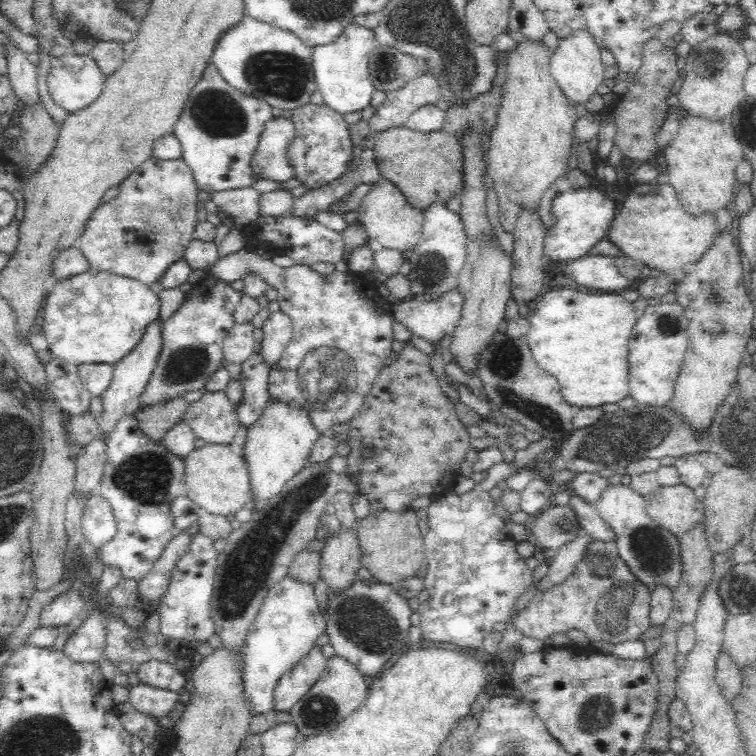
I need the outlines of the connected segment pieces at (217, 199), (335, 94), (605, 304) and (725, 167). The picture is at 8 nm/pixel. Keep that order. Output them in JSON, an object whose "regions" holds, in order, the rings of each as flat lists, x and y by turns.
{"regions":[[[244,187,212,192,210,198,217,207,229,214,234,226,241,229,248,223,256,222,260,195,253,187]],[[350,24,336,41,313,48,312,62,317,90,324,98,324,105,340,115,360,113,370,104,375,87,369,78,369,58,378,47,373,29]],[[570,288,550,290,536,299,536,308,528,316,530,330,524,339,536,364,554,376,564,400,578,409,617,403,628,396,628,342,638,316,636,308,620,294,586,294]],[[698,115,686,116,680,123,677,135,670,141,661,153,666,156,666,170,668,170,668,184,674,186,676,198,680,198,680,204,688,214,704,214,711,211,711,214,720,210,731,209,731,201,735,196,735,186,738,184,736,177,736,167,745,158,741,149,740,141,736,138,728,120,708,120]]]}

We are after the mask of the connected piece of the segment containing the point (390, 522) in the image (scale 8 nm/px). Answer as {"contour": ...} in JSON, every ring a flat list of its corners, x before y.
{"contour":[[382,511,358,518,356,532,361,549,361,564,378,582,395,585,400,581,419,576,418,570,426,563,424,536,418,526,416,511]]}

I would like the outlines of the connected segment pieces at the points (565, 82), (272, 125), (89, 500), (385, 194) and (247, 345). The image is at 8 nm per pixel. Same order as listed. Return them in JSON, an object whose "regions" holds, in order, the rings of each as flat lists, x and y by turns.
{"regions":[[[576,30,572,35,559,40,558,48,552,54,549,70,558,87,564,92,572,105,586,105,597,94,598,87,604,82,605,65,601,61,599,44,596,44,588,30]],[[279,115,266,122,252,158,252,167,262,179,286,184,293,178,288,156,285,156,285,148,293,139,293,127,292,121]],[[98,494,85,498,81,526,85,538,98,550,117,534,112,507]],[[387,179,361,199,358,212,358,219,365,226,369,240,379,248,394,249,404,254,422,238,423,211,412,206,399,188]],[[252,323,235,324,225,336,222,350,223,359,234,364,242,364,254,354,254,333,257,331]]]}

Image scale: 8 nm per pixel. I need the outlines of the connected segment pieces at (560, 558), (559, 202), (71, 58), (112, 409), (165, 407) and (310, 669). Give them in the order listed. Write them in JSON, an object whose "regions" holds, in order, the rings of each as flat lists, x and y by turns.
{"regions":[[[590,535,580,536,558,548,555,551,556,556,554,556,554,560,549,566,549,572,544,583,549,583,550,585,552,583,564,583,565,579,573,574,578,562,584,558,588,542,592,542]],[[588,186,588,188,560,192,552,201,552,210,557,222,545,234,544,254,551,264,558,261,564,264,583,257,599,240,606,238,614,214,616,214,616,204,604,188]],[[68,48,63,56,50,60,47,90,54,103,65,112,76,112,95,102,100,92,104,90,104,82,105,75,100,71,91,55,78,56]],[[160,316,154,322,151,322,144,330,143,337,139,344,127,354,122,360,113,364,113,378,110,386,101,394,103,400,103,411,96,418,99,424,99,434,103,438,112,432,112,429,124,417,124,414,130,410,139,397,143,396,144,389,152,376,154,368,160,358,162,347,163,321]],[[182,397,172,398,163,404,148,406,131,411,139,428,153,441,161,441,167,430,177,422,184,420,188,401]],[[314,645,305,658,302,658,292,670,279,678,273,694,273,709,292,710,297,702,310,690,311,686,327,669,326,656]]]}

